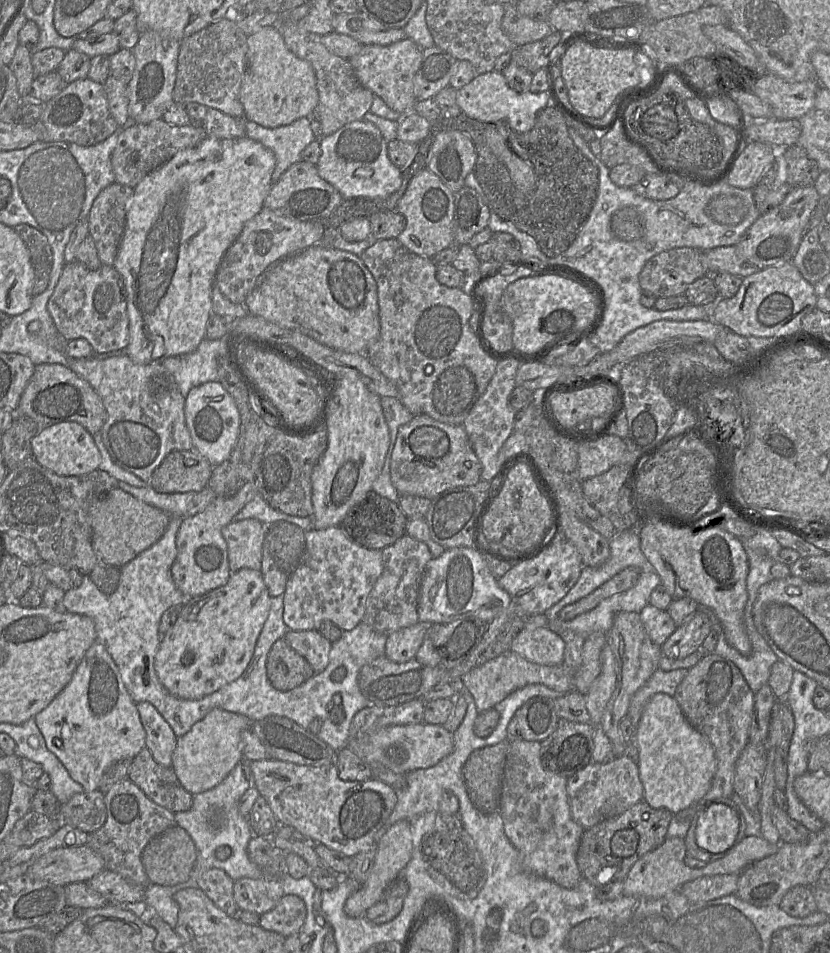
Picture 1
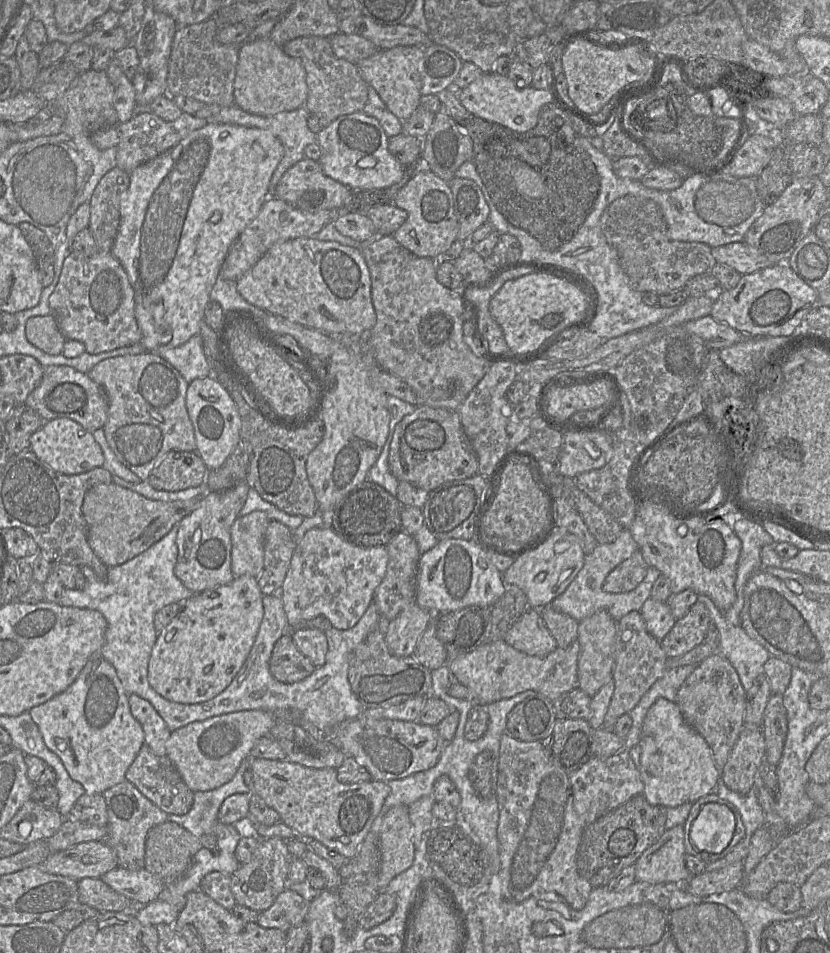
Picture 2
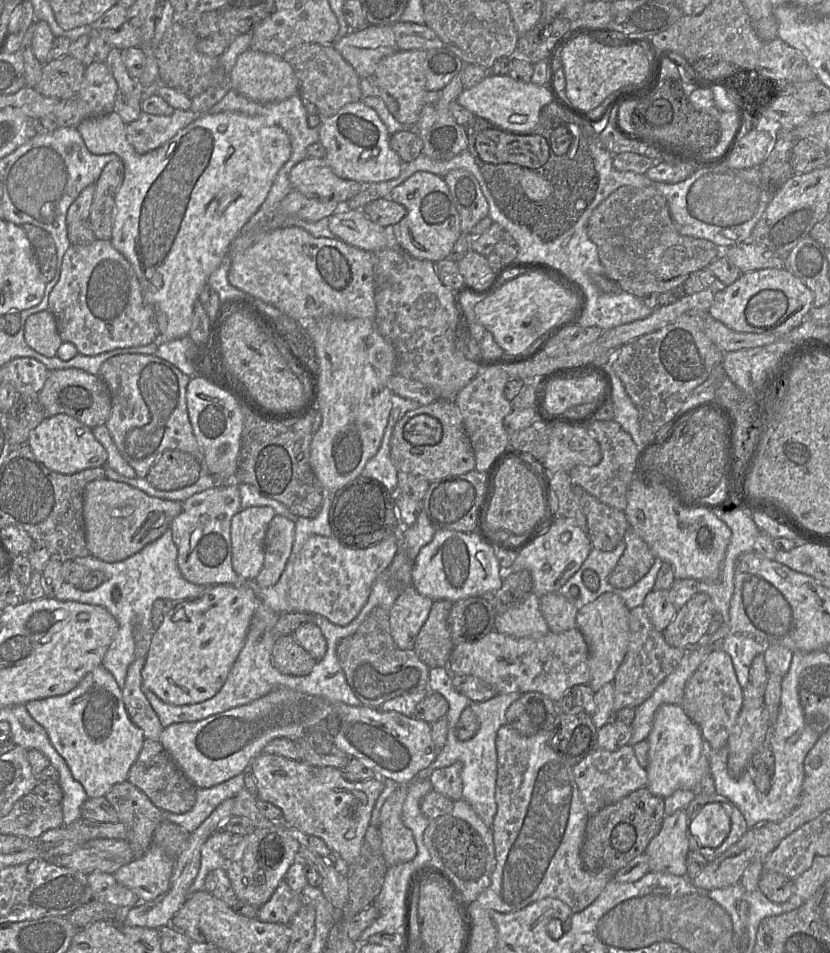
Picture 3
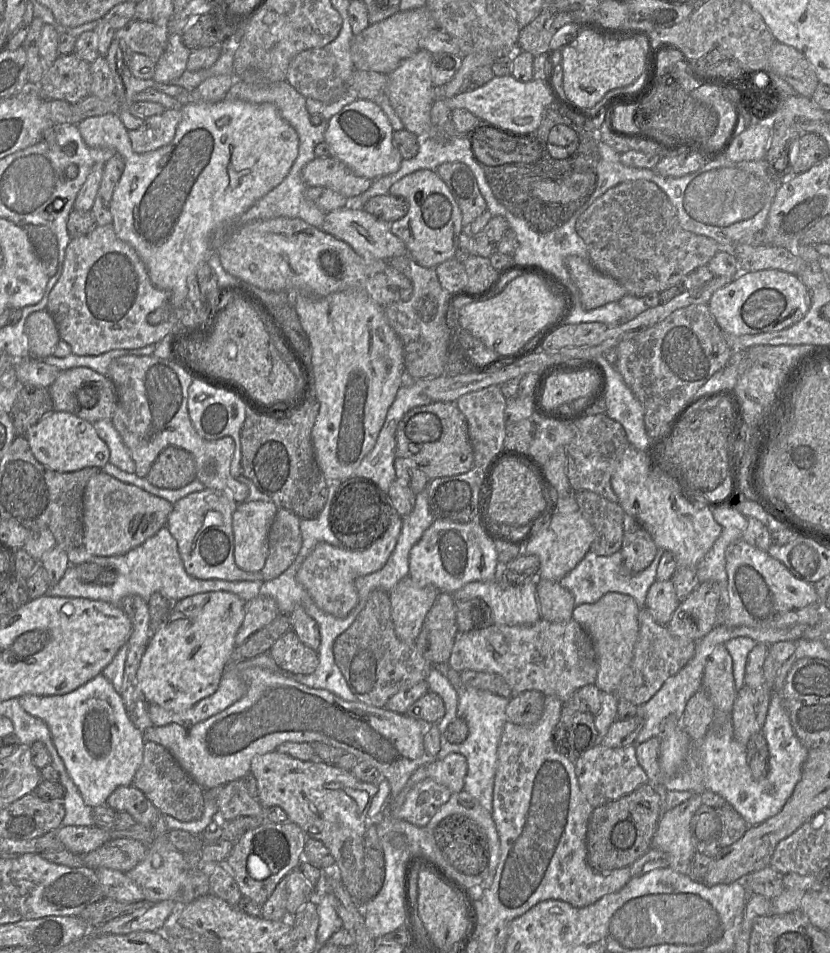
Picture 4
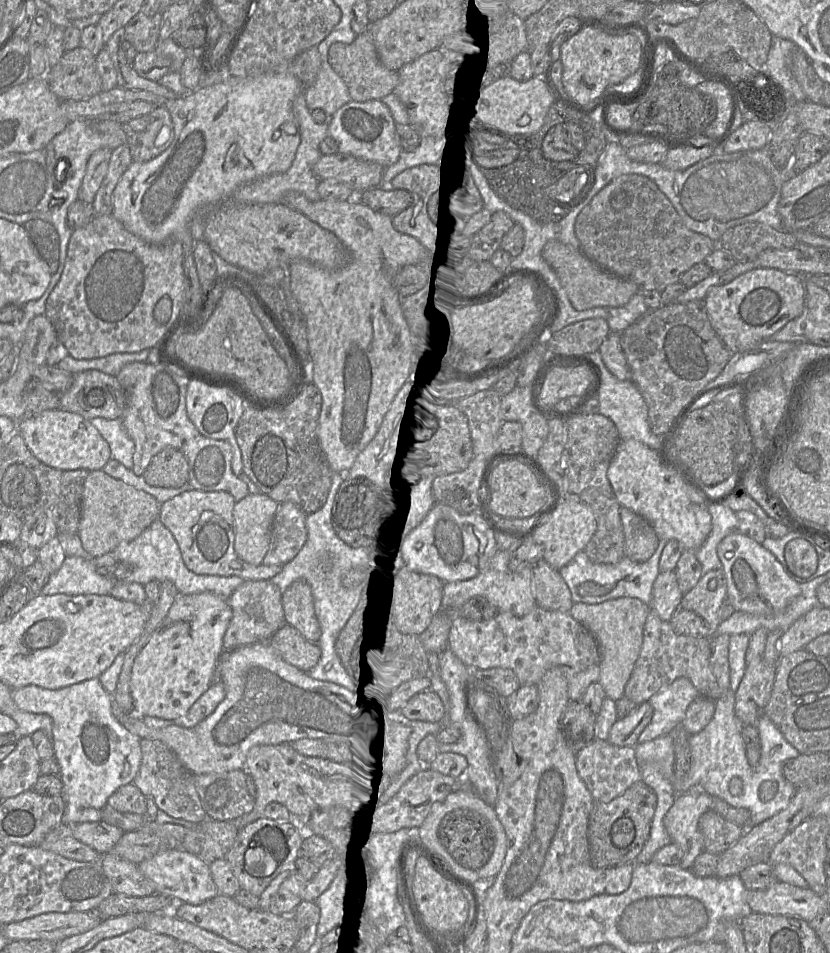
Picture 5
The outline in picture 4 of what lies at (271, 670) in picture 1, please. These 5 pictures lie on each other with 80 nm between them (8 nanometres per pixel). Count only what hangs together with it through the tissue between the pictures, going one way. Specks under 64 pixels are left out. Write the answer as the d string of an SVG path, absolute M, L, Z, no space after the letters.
M292 630L279 637L269 649L278 667L292 674L311 674L318 666L318 652L305 645Z

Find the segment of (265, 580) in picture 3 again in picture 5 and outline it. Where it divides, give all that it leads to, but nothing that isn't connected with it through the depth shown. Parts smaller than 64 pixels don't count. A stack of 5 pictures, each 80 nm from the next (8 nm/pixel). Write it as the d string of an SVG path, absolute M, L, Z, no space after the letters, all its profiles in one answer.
M291 502L278 504L272 523L269 550L262 564L283 566L298 555L307 540L306 517Z

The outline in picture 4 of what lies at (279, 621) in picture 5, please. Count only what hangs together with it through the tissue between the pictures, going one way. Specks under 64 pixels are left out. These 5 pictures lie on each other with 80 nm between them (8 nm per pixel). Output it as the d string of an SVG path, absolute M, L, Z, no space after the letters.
M259 595L246 601L245 617L235 636L235 645L242 645L253 633L270 624L279 614L274 599Z

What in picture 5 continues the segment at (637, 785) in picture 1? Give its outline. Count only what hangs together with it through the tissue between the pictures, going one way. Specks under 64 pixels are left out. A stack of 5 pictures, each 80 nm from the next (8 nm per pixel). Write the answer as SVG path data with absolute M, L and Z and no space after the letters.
M598 738L592 740L576 754L576 769L594 802L609 802L642 779L634 747L618 747L608 740Z

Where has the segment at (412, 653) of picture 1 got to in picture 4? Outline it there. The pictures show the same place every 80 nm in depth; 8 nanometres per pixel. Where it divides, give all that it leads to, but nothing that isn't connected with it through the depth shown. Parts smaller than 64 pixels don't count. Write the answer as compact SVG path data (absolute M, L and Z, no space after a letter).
M410 575L391 590L391 617L396 636L401 641L415 642L438 593L436 587L419 584Z

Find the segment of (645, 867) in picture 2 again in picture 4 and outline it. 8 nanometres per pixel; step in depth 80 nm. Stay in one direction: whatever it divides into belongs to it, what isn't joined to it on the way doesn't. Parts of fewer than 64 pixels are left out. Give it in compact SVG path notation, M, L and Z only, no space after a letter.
M695 793L680 805L666 811L652 838L650 849L664 852L668 867L681 874L688 874L691 859L696 852L690 822L702 804L701 795Z

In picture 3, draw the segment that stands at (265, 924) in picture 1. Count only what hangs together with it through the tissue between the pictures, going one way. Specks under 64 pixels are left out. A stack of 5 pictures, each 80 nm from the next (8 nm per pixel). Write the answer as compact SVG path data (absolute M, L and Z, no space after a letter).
M282 880L271 898L258 910L258 920L267 923L289 925L305 900L295 893L286 880Z

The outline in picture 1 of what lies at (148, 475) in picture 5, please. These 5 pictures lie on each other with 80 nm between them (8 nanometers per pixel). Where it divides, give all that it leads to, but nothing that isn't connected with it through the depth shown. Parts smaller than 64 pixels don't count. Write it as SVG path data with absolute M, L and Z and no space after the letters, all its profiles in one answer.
M194 449L172 451L155 469L148 484L162 494L198 493L207 487L212 469Z

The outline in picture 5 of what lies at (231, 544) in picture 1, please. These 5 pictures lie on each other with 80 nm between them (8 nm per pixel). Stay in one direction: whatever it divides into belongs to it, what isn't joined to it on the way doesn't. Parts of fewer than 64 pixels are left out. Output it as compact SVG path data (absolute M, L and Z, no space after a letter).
M249 494L235 503L234 548L242 561L252 566L263 563L269 550L272 523L278 504L265 494Z

